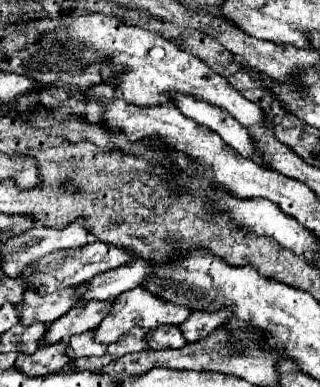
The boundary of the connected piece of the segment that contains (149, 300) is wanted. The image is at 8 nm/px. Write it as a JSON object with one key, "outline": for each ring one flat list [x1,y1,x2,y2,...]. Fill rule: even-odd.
{"outline":[[135,287,135,289,129,289,127,293,121,293,121,295,113,301,109,315,107,315,107,317,101,321,101,325,93,331,93,339,99,341,99,343,103,343,103,345,109,345,109,343,117,341,119,337,123,337,123,333,127,333,127,331,133,329,133,327,157,329,157,327,161,327,161,325,179,325,179,323,183,323,189,315,191,315,191,311,189,311,187,307,159,301,159,297,151,297,151,293,147,293,143,287]]}

